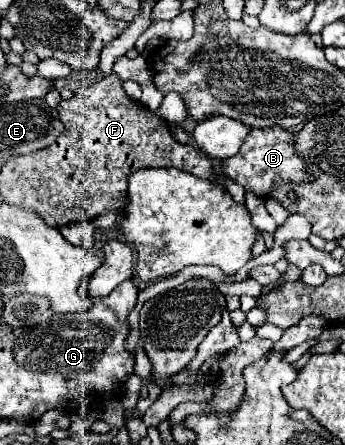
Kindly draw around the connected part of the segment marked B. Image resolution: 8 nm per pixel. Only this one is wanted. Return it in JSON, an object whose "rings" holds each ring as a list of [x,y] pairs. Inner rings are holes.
{"rings":[[[263,127],[263,129],[251,129],[241,151],[233,157],[223,159],[221,163],[223,173],[239,183],[245,191],[251,191],[257,197],[271,197],[271,191],[275,183],[285,181],[285,183],[309,183],[313,181],[311,171],[309,171],[309,161],[301,155],[297,155],[295,149],[295,133],[283,129],[283,127]]]}

